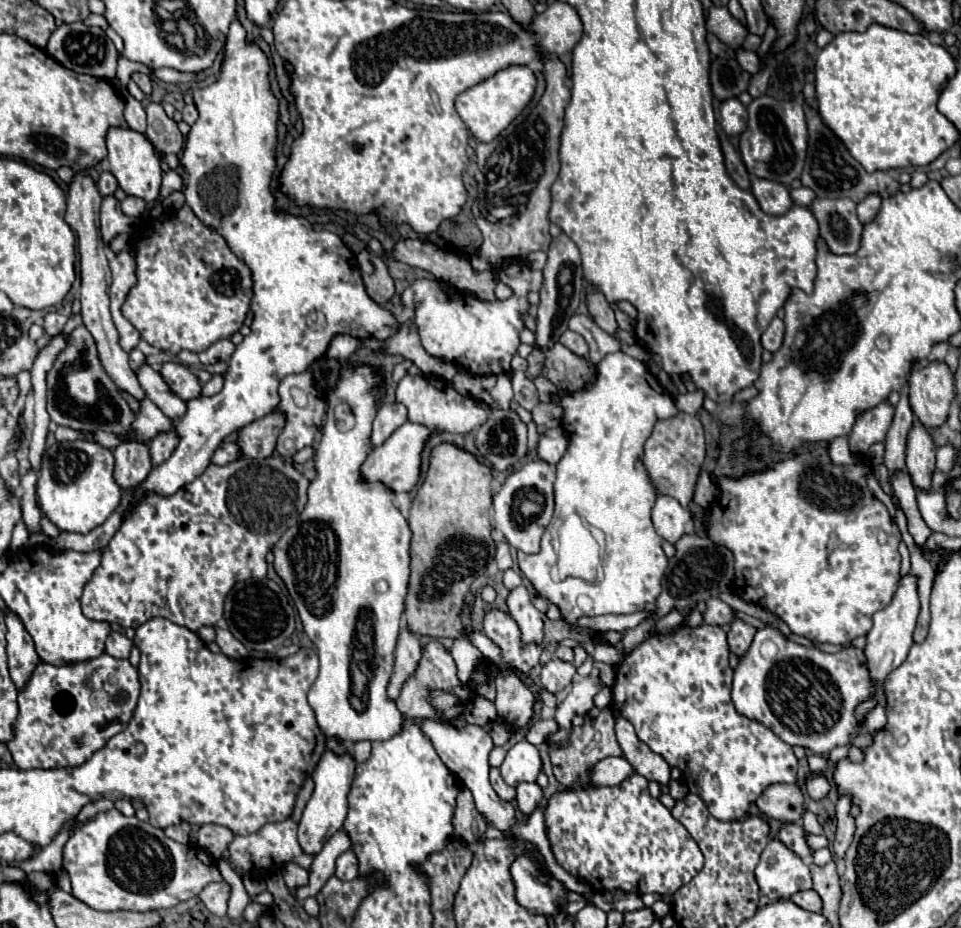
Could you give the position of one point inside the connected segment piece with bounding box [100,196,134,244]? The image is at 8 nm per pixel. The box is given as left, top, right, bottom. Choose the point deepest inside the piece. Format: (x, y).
(113, 220)

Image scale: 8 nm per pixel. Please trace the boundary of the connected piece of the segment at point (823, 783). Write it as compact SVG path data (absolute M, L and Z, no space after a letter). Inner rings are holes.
M810 776L810 778L806 780L806 790L808 790L810 798L820 800L820 798L824 798L824 796L828 794L830 782L828 782L824 776Z

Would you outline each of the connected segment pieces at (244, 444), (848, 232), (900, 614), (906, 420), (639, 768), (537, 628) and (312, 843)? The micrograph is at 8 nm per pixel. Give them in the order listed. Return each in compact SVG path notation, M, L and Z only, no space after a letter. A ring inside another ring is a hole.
M280 410L266 414L262 420L254 420L240 430L238 446L244 458L268 458L276 448L276 440L286 424L286 416Z
M816 198L812 212L820 224L820 236L828 242L834 254L854 254L858 250L862 224L852 200Z
M906 574L898 580L898 588L896 588L896 594L892 598L892 602L878 610L872 620L874 620L874 626L872 630L868 632L868 644L866 644L866 658L868 658L868 666L870 666L870 676L878 682L878 692L872 700L860 704L856 708L856 714L858 718L862 718L864 714L868 714L878 702L884 700L884 690L882 690L882 684L886 680L886 676L898 668L906 656L908 656L908 650L912 646L912 632L914 632L914 626L916 626L916 618L918 618L918 612L920 612L920 602L918 602L918 590L916 590L916 576L914 574Z
M900 394L900 402L894 412L892 426L886 436L886 454L884 454L884 464L888 466L890 474L894 470L904 470L904 454L906 454L906 440L908 432L912 428L914 414L908 404L908 394Z
M616 718L614 730L620 748L624 750L624 758L632 764L632 768L646 780L668 784L670 766L666 764L666 760L662 760L662 756L650 752L650 748L638 740L634 726L624 718Z
M518 586L508 596L508 610L512 618L518 622L522 640L528 642L542 642L544 640L544 624L542 614L532 604L534 594L526 586Z
M326 750L312 774L314 780L314 794L308 800L300 826L298 826L298 840L304 852L308 854L318 854L322 850L322 846L326 844L326 840L330 838L330 834L338 832L346 820L346 812L348 812L348 802L346 796L350 792L352 786L352 778L354 778L354 768L356 762L350 754L334 754L332 750Z

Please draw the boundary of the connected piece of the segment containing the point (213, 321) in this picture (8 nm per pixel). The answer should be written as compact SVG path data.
M184 204L174 214L160 214L158 218L144 220L142 224L138 222L132 248L136 256L136 286L130 288L122 304L122 314L140 332L142 340L162 352L202 352L214 342L230 338L240 330L252 298L250 268L234 256L218 232L204 226L194 216L190 206Z

